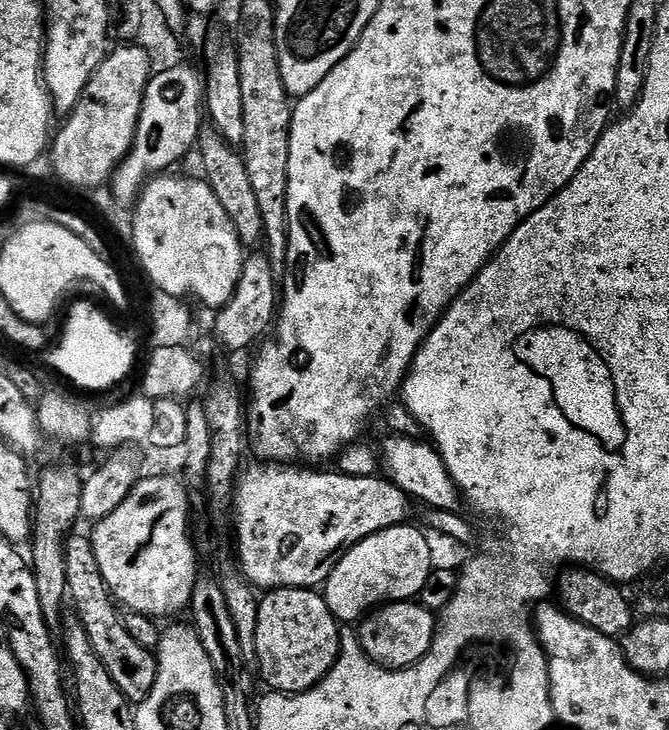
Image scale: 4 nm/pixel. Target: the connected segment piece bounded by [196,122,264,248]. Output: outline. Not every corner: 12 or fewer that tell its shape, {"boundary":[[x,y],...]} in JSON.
{"boundary":[[210,122],[197,153],[246,248],[264,223],[243,155]]}

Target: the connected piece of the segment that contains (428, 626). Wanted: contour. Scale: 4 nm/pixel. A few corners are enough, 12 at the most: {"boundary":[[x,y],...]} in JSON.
{"boundary":[[388,602],[359,621],[378,667],[408,668],[430,650],[437,617]]}

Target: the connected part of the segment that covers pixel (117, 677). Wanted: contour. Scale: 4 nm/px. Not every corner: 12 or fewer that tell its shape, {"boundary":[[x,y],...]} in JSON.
{"boundary":[[87,535],[64,550],[70,604],[114,686],[139,706],[153,649],[130,634]]}

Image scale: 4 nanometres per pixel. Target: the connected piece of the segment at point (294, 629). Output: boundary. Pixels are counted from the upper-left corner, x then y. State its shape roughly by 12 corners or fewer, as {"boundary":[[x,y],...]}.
{"boundary":[[319,591],[259,601],[255,667],[273,692],[308,692],[338,658]]}

